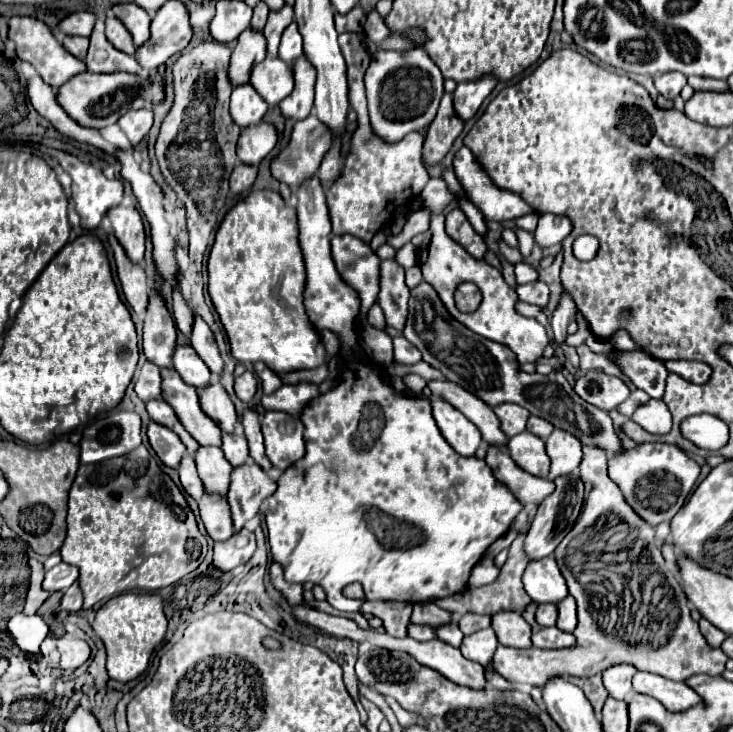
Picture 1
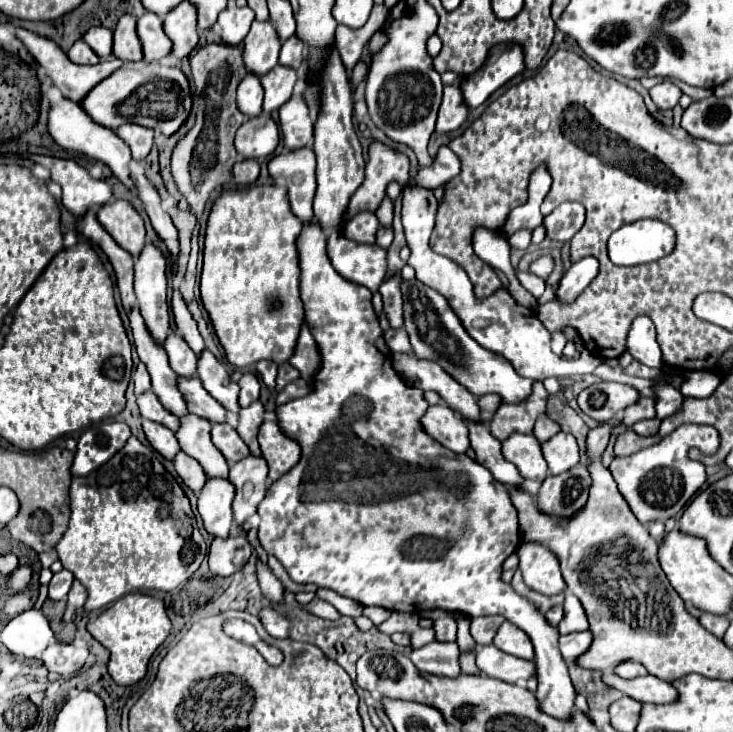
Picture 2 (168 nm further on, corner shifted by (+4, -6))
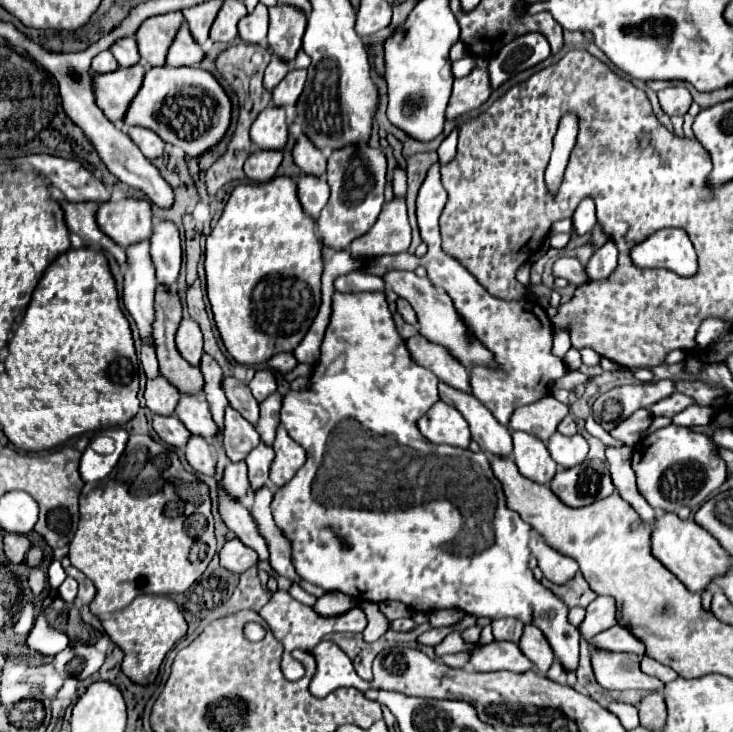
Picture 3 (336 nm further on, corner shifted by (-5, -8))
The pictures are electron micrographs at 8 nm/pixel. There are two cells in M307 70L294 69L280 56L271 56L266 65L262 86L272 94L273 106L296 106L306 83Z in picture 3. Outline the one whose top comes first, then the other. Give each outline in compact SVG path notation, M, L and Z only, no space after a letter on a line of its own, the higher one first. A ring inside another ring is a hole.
M271 56L270 63L266 65L262 86L268 92L272 92L274 87L285 78L290 71L291 64L285 64L280 56Z
M290 68L285 78L282 79L277 87L274 87L272 94L273 106L286 108L296 106L297 100L303 92L306 83L307 70Z

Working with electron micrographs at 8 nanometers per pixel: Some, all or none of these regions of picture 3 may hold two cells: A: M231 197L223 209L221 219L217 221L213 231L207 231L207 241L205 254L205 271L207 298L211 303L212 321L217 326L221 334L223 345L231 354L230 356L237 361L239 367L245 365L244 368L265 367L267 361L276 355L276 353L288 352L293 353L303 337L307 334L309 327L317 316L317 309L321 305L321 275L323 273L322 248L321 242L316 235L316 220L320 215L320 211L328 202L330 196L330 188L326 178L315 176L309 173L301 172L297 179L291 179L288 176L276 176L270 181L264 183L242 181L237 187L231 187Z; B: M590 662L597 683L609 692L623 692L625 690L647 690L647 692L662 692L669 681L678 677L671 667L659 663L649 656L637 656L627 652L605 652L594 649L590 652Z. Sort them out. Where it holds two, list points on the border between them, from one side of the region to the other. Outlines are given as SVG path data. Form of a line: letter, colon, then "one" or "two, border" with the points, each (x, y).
A: two, border (295, 179), (297, 197), (302, 210), (315, 220)
B: two, border (640, 656), (640, 669), (646, 674), (652, 675), (666, 683)

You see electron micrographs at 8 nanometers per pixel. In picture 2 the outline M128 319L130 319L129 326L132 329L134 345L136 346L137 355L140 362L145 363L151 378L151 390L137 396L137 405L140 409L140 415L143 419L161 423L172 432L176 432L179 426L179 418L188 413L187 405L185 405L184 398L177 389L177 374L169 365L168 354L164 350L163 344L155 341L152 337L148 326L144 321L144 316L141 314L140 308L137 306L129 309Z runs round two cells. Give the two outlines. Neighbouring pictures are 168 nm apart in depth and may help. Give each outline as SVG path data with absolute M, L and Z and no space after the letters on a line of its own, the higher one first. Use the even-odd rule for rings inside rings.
M131 307L127 314L137 355L140 362L145 363L150 374L151 390L168 411L178 418L183 417L188 413L187 405L177 389L177 374L169 365L168 354L163 344L159 344L155 337L152 337L140 308Z
M148 390L137 396L137 403L143 419L161 423L172 430L172 432L177 431L179 426L178 416L173 415L164 405L161 405L161 401L158 400L157 395L152 390Z

